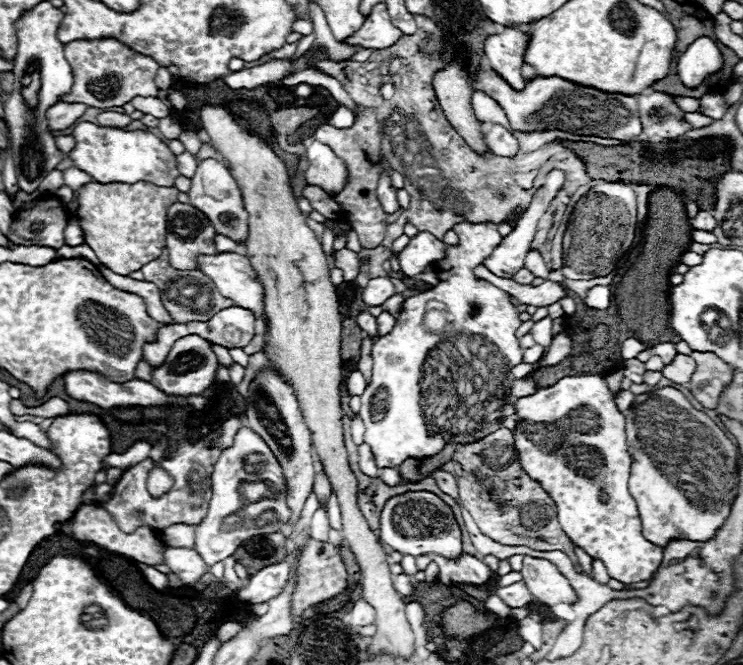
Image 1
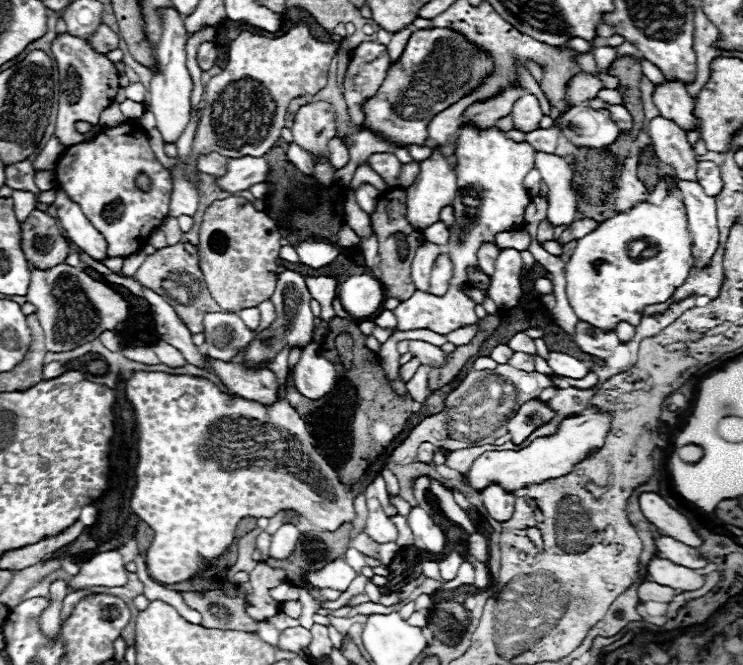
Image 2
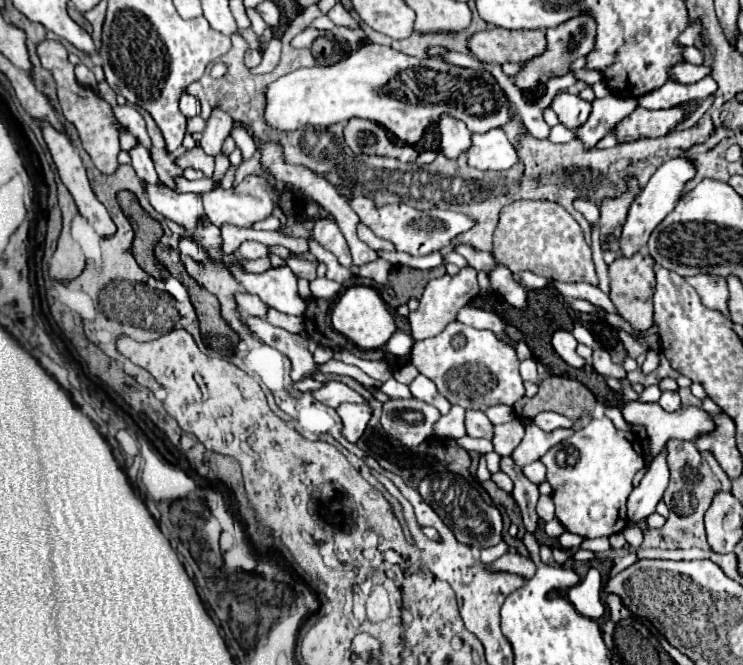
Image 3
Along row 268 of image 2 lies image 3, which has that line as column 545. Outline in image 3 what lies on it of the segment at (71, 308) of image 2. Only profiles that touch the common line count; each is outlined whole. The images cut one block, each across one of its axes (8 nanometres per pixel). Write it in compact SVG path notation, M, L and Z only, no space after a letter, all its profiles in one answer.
M578 16L568 20L568 24L562 24L560 28L546 30L546 50L540 56L534 56L526 62L520 64L520 72L512 76L512 82L522 90L522 92L534 92L540 82L546 82L556 76L564 76L570 72L570 62L576 58L582 58L590 52L592 48L592 36L596 34L596 22L590 16Z

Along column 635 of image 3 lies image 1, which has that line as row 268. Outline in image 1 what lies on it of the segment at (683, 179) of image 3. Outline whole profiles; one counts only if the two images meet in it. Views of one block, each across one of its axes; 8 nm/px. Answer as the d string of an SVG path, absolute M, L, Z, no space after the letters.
M224 252L216 256L200 256L198 262L198 270L214 280L222 296L230 298L236 306L248 308L250 312L254 312L256 320L268 324L264 310L264 288L258 282L258 274L246 256Z

